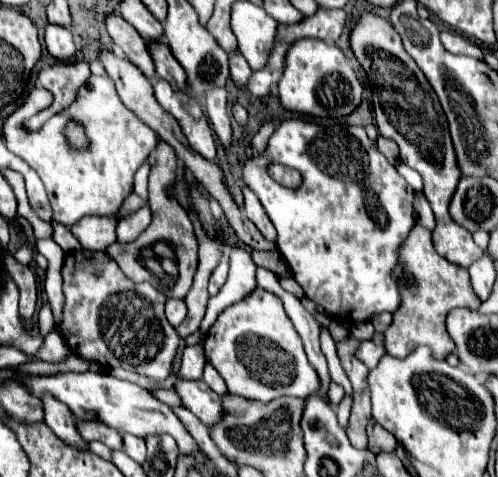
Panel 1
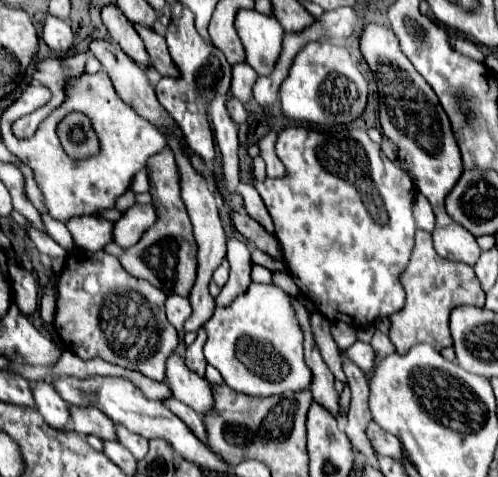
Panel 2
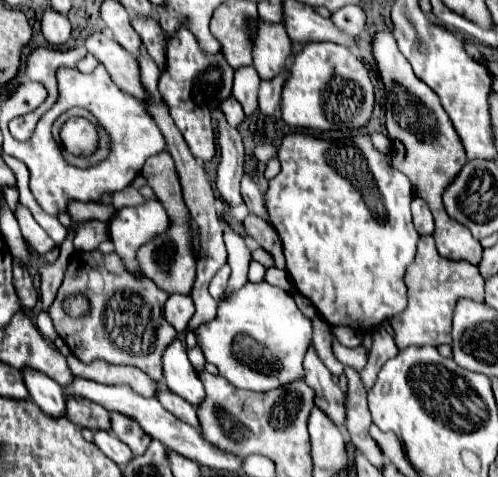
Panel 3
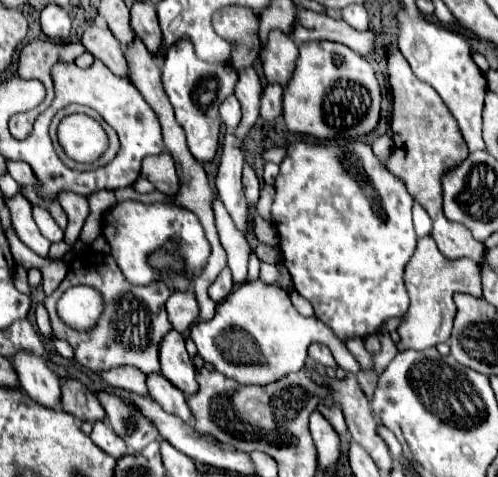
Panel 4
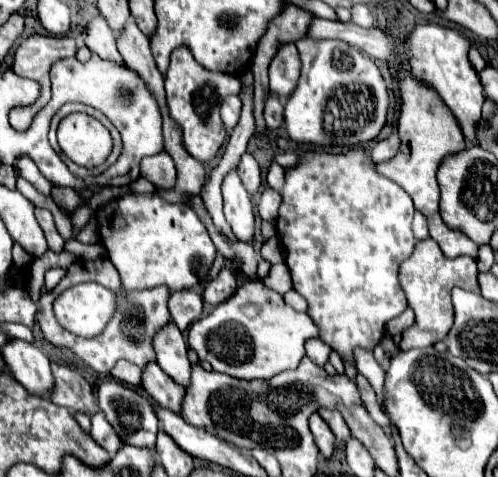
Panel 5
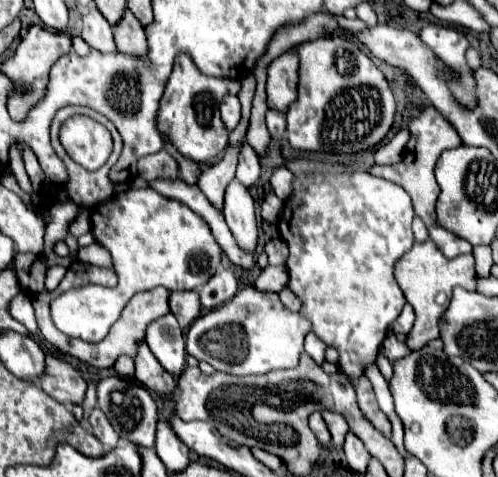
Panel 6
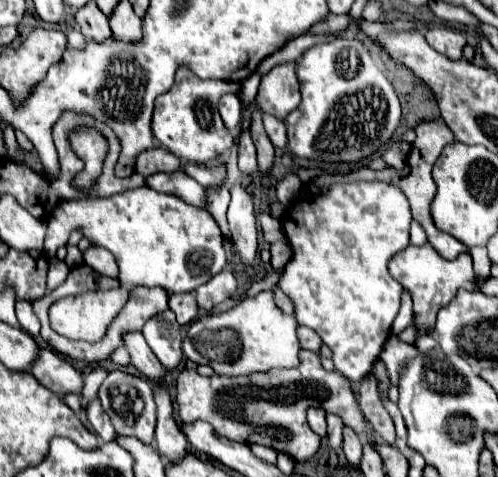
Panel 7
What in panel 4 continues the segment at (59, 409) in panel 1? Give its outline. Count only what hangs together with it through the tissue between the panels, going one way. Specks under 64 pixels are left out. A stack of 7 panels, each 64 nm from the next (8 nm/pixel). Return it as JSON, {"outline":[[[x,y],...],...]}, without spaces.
{"outline":[[[18,350],[12,354],[12,366],[18,374],[20,388],[44,406],[56,408],[60,404],[60,380],[48,368],[42,356],[36,356],[28,350]]]}

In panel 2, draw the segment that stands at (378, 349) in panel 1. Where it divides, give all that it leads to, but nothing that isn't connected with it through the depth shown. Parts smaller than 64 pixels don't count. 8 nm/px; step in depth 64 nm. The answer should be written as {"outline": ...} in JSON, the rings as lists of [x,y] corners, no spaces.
{"outline":[[[356,342],[354,346],[350,346],[350,348],[346,348],[346,350],[342,350],[340,352],[344,358],[350,358],[360,370],[370,370],[372,368],[372,364],[374,364],[374,350],[372,350],[372,346],[370,344],[366,344],[366,342]]]}

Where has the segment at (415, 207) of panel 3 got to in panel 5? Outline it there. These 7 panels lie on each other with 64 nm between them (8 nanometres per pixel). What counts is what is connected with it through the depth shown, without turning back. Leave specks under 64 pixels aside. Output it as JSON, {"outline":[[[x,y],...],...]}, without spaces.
{"outline":[[[416,212],[414,214],[414,236],[416,240],[422,240],[422,238],[428,238],[428,226],[426,226],[426,218]]]}

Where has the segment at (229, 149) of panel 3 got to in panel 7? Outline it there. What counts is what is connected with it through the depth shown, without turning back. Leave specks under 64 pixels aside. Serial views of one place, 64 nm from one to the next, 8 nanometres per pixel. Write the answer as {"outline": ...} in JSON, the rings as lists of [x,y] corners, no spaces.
{"outline":[[[236,184],[230,190],[230,194],[232,194],[232,200],[228,208],[228,224],[234,238],[234,248],[236,248],[236,254],[242,256],[242,264],[252,266],[258,252],[252,198],[240,184]]]}

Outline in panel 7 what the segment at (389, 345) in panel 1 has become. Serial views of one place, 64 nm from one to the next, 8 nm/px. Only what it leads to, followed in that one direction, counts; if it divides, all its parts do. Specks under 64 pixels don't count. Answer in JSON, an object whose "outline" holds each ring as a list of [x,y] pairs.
{"outline":[[[428,242],[424,246],[410,244],[408,248],[392,256],[392,260],[388,262],[388,270],[404,288],[412,292],[414,320],[418,326],[418,334],[424,334],[424,328],[434,328],[438,310],[446,306],[460,288],[466,290],[476,288],[476,278],[472,272],[472,256],[468,252],[462,252],[456,260],[444,260]]]}

